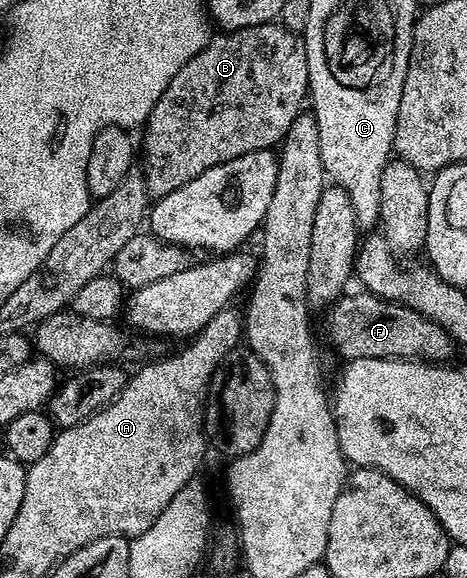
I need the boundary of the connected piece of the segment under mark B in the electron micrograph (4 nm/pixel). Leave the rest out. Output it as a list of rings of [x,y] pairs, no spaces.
[[[273,22],[250,26],[249,28],[228,30],[223,34],[213,35],[206,47],[198,54],[194,54],[194,58],[190,58],[190,62],[186,62],[186,66],[182,66],[182,70],[178,70],[178,74],[174,74],[174,78],[170,78],[170,86],[166,86],[162,98],[158,98],[154,110],[148,115],[148,119],[143,125],[144,160],[142,160],[142,167],[145,178],[145,190],[148,191],[149,197],[159,198],[170,194],[170,190],[178,190],[178,186],[186,186],[186,182],[198,178],[198,174],[202,174],[222,162],[230,162],[242,154],[250,154],[259,148],[275,149],[283,141],[284,135],[290,130],[290,122],[294,122],[294,118],[305,107],[307,96],[308,63],[306,62],[306,46],[297,33],[289,32],[279,22]]]

